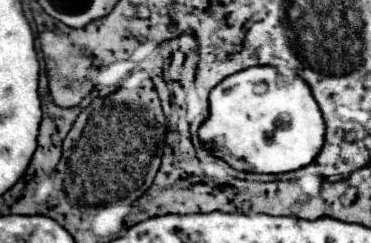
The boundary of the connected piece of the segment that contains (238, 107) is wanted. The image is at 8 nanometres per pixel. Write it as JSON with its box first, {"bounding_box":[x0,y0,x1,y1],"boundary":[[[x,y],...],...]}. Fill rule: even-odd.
{"bounding_box":[199,66,325,174],"boundary":[[[251,66],[221,80],[221,84],[217,84],[209,94],[209,110],[209,120],[205,120],[199,130],[201,140],[213,150],[213,154],[241,172],[283,174],[299,170],[315,160],[325,142],[325,120],[309,84],[301,76],[281,78],[273,66]],[[259,84],[265,84],[263,92],[259,92]]]}

